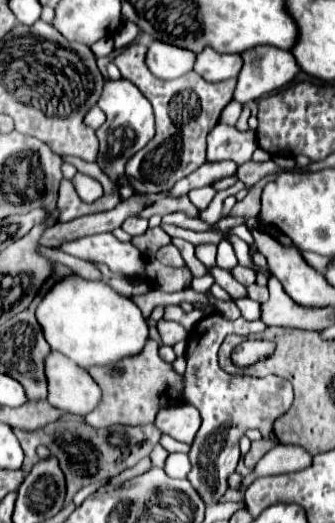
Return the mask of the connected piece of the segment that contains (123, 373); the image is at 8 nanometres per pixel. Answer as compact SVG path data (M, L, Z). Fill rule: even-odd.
M148 339L144 351L140 355L122 359L116 365L108 367L92 367L88 373L94 377L94 381L102 389L102 401L98 409L94 409L88 417L86 423L92 427L110 427L110 425L146 425L152 423L158 415L158 407L162 405L162 397L174 389L176 401L184 403L184 397L180 393L180 387L184 385L180 373L174 371L170 363L160 359L158 355L158 343Z

